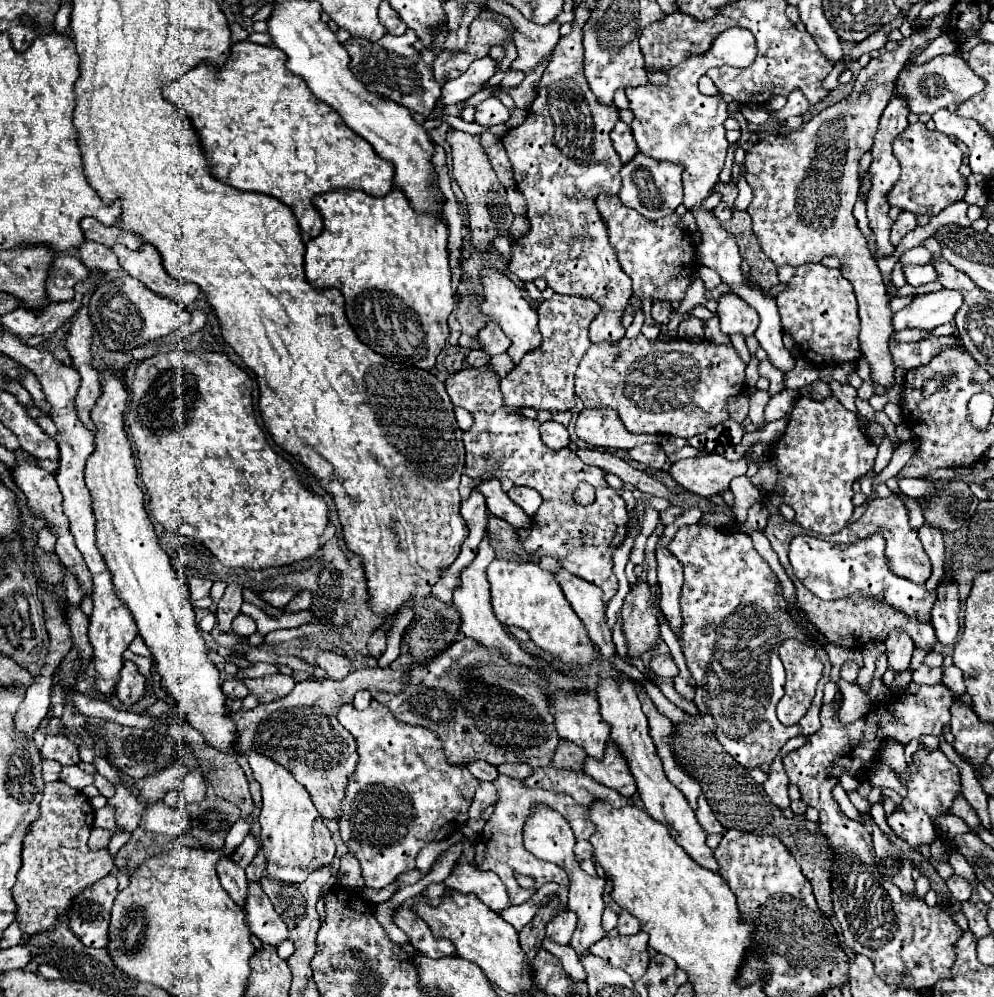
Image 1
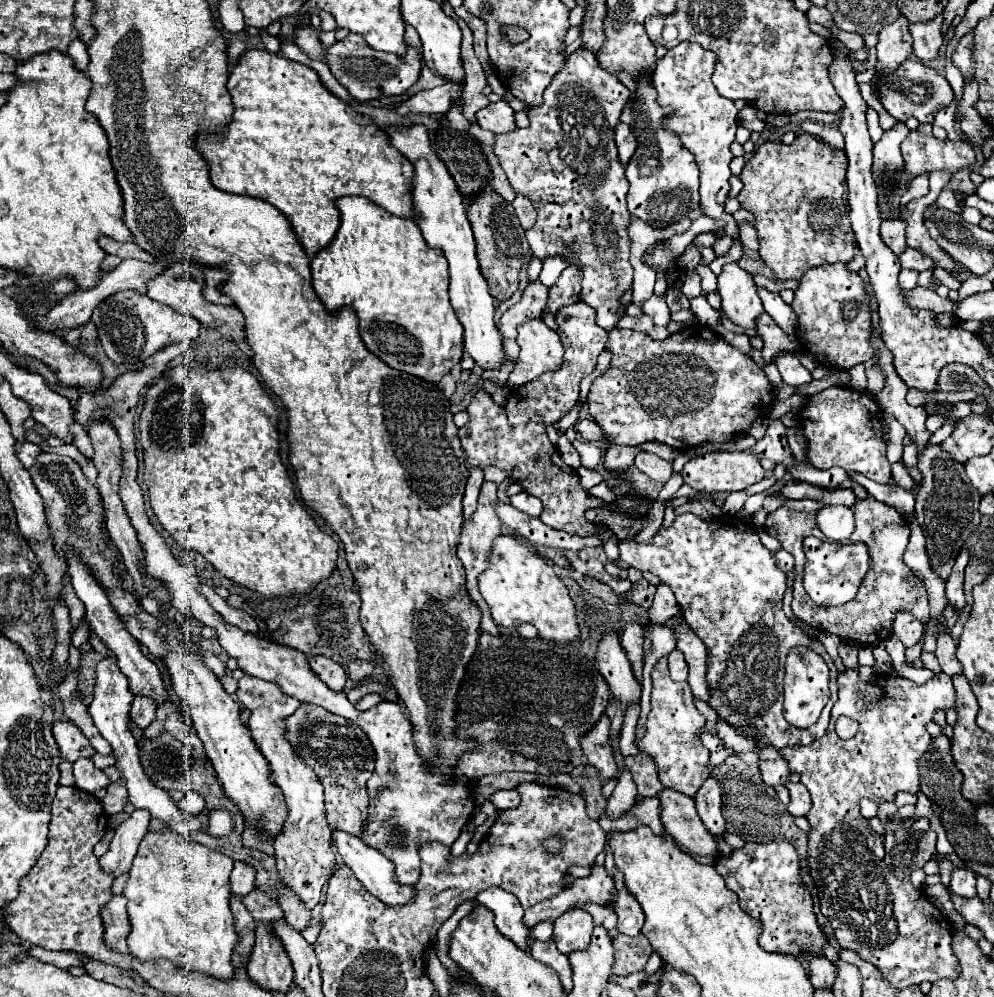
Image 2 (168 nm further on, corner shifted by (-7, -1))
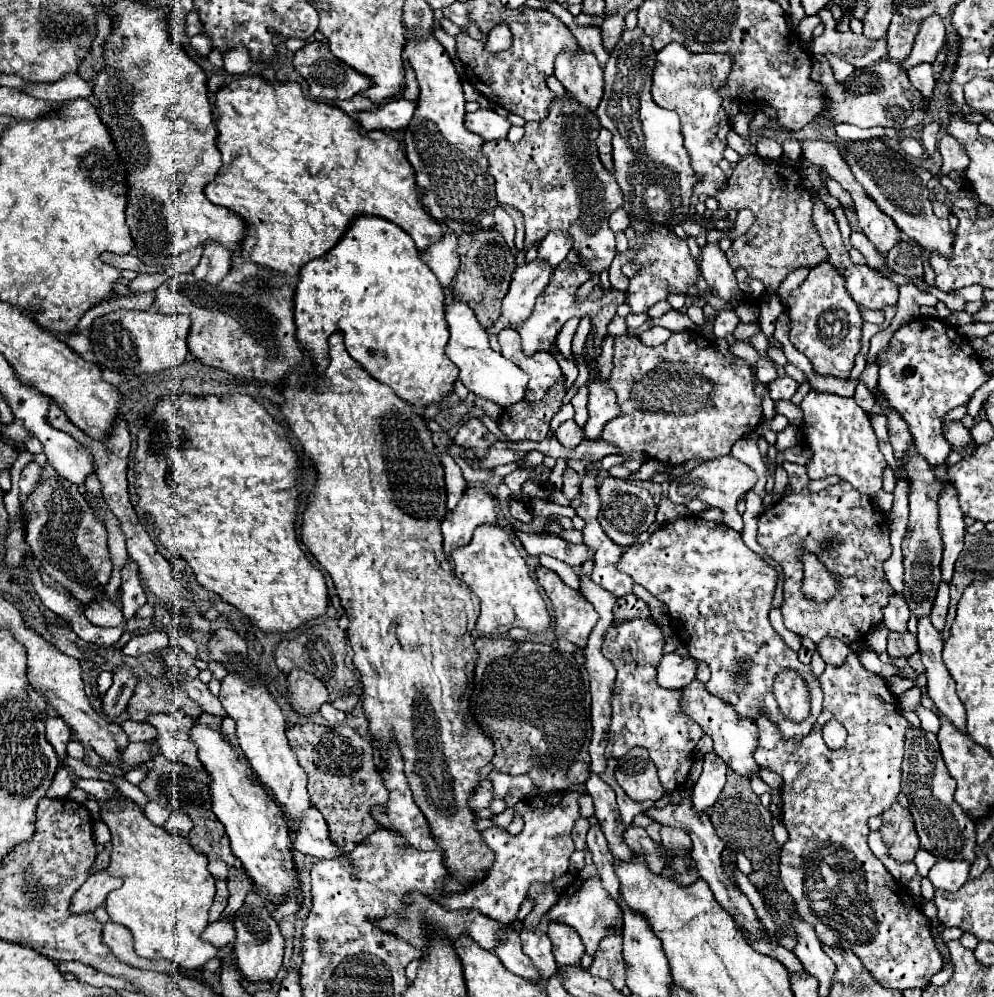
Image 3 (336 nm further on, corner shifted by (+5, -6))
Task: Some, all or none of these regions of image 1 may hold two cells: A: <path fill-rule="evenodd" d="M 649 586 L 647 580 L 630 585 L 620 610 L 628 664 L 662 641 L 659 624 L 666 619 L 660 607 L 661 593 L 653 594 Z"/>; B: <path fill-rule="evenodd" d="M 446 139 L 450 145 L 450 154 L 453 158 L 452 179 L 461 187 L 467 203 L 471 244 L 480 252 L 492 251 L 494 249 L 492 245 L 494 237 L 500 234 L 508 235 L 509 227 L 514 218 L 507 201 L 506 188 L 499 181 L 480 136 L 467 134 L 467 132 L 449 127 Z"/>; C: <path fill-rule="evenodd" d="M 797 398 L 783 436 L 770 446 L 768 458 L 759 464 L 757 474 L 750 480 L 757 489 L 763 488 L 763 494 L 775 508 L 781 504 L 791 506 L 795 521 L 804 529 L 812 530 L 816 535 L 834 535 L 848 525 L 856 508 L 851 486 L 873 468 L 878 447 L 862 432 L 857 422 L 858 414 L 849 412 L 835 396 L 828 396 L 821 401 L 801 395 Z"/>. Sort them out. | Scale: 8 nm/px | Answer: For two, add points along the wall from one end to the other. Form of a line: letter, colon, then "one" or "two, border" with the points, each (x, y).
A: one
B: one
C: one

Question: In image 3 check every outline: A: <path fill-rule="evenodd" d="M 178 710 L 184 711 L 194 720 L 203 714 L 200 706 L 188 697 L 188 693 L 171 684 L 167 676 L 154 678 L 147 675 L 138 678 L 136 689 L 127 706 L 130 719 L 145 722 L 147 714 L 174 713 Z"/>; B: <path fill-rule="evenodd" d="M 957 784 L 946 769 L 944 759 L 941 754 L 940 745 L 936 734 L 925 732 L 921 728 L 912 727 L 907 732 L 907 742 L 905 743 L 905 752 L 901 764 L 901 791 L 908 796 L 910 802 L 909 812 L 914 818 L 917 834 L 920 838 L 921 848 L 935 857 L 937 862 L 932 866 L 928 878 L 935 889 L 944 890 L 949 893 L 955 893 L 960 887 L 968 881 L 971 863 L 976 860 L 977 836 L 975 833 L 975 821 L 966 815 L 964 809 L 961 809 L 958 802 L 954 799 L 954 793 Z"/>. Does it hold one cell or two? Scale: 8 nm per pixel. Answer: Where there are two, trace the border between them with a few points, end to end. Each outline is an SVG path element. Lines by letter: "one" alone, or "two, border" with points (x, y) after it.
A: one
B: two, border (938, 857), (960, 859), (970, 863)

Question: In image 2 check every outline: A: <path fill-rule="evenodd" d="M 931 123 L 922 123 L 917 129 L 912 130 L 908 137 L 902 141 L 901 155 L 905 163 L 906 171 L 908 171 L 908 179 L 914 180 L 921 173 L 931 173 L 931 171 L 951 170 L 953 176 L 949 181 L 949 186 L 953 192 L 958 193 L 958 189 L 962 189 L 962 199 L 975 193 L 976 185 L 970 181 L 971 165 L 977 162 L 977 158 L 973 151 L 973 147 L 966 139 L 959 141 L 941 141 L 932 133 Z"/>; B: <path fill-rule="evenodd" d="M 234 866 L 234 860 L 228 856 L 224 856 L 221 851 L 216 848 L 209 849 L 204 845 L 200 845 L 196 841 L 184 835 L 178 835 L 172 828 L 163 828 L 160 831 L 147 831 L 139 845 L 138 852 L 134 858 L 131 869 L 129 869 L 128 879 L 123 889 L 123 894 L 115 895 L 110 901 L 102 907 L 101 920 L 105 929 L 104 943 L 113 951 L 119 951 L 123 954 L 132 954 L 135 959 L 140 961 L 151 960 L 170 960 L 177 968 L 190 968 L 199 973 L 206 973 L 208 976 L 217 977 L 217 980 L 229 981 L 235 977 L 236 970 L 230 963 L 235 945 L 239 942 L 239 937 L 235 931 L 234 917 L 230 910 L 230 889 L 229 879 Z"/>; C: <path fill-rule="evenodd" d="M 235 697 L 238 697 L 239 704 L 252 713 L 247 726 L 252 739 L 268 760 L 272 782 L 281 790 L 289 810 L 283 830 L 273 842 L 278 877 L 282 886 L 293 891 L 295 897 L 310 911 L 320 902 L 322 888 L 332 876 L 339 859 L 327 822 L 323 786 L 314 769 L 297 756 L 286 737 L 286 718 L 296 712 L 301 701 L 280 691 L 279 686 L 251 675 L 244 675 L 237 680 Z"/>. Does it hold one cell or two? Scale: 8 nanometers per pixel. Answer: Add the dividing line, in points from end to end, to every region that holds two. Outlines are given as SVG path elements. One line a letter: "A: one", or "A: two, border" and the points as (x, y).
A: one
B: two, border (123, 894), (126, 899), (127, 917), (130, 926), (126, 937), (129, 953)
C: one

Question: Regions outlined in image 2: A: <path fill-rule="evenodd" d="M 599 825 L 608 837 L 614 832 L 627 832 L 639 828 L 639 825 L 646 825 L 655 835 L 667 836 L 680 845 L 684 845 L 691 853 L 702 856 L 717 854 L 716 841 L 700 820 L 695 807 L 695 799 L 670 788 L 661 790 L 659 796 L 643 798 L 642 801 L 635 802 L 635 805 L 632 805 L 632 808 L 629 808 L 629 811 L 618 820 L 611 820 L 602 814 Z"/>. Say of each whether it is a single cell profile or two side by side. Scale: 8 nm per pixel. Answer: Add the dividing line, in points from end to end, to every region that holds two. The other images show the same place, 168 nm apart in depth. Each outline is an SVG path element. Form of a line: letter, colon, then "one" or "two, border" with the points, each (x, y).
A: two, border (659, 795), (660, 820), (667, 835)

